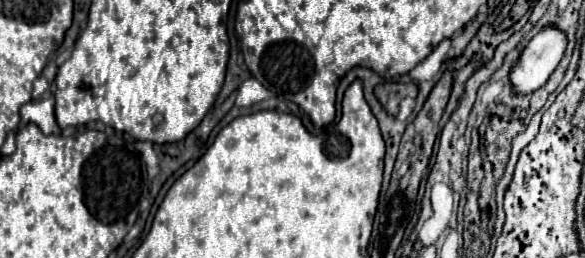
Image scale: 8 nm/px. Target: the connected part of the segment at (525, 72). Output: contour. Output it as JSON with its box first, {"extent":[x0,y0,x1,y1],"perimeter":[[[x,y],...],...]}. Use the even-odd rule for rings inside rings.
{"extent":[511,24,567,94],"perimeter":[[[555,24],[545,26],[531,38],[523,50],[519,64],[511,72],[511,84],[519,94],[541,88],[557,68],[567,48],[567,34]]]}

